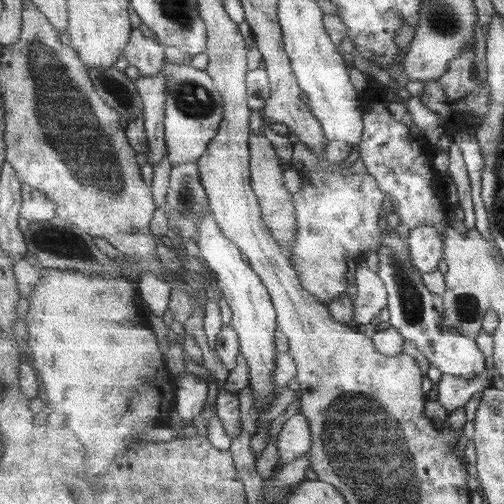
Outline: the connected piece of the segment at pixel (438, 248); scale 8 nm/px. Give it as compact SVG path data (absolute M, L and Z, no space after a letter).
M425 224L408 232L406 239L410 246L410 255L421 274L439 270L439 263L445 257L445 242L437 228Z

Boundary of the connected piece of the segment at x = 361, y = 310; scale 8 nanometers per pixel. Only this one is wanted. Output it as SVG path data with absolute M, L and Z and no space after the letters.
M362 257L356 260L355 324L374 324L383 308L388 308L388 290L378 273L369 270Z

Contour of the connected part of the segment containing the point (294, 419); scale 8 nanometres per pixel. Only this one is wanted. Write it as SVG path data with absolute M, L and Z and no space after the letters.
M301 412L294 414L282 426L277 436L278 466L291 464L308 455L311 448L309 420Z

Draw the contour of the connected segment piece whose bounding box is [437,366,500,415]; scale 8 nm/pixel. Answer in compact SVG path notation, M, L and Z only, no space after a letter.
M493 366L487 369L478 377L468 379L452 374L442 373L438 382L437 399L446 409L448 415L453 414L458 408L463 408L469 404L469 400L482 392L484 388L494 386L499 383L499 371Z

